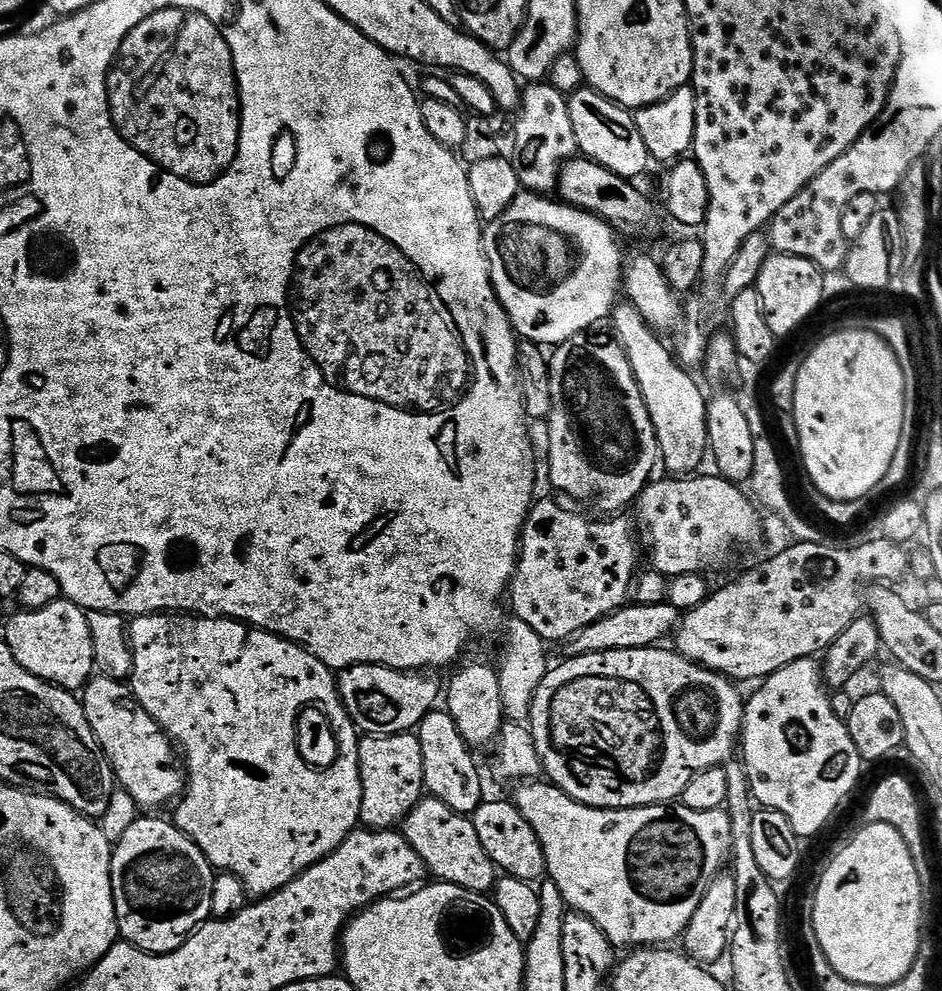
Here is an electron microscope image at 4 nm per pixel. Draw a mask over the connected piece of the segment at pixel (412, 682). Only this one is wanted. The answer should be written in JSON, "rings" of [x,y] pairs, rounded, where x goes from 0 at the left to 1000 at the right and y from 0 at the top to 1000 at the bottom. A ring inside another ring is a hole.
{"rings":[[[373,670],[369,674],[360,675],[357,691],[367,712],[367,720],[372,720],[379,739],[386,743],[417,743],[445,736],[446,730],[464,713],[463,705],[466,702],[468,705],[469,690],[459,682],[462,681],[446,676],[411,674],[404,670]]]}

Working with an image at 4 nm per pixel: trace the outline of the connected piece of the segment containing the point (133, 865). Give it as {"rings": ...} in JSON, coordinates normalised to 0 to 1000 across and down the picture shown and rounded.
{"rings":[[[145,825],[142,834],[138,834],[138,838],[134,838],[134,842],[130,842],[130,846],[122,849],[119,858],[119,901],[126,948],[153,961],[169,963],[189,959],[225,924],[225,895],[228,889],[225,871],[182,826]]]}

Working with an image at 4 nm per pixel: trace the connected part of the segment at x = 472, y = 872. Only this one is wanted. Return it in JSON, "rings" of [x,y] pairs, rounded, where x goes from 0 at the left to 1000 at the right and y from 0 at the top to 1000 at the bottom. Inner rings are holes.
{"rings":[[[451,805],[444,808],[437,820],[429,826],[427,842],[464,889],[485,892],[497,900],[511,902],[525,897],[529,877],[520,862],[512,858],[507,838],[494,820],[478,817],[468,807]]]}

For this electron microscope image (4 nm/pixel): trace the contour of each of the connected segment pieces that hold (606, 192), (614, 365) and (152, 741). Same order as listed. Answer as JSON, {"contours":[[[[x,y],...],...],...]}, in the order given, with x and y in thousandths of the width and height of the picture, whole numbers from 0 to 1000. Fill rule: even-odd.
{"contours":[[[[608,159],[594,169],[588,187],[594,193],[598,205],[642,222],[659,239],[672,238],[675,242],[696,242],[701,238],[701,218],[696,210],[675,191],[670,182],[662,182],[648,172],[635,168],[623,159]]],[[[617,337],[605,341],[600,347],[589,348],[581,364],[582,398],[586,403],[586,412],[580,423],[582,484],[597,499],[613,505],[617,514],[625,513],[620,515],[645,523],[661,518],[658,516],[666,509],[668,512],[690,487],[692,471],[699,468],[699,453],[692,423],[660,349],[654,344],[653,338],[628,338],[633,337]]],[[[99,681],[87,695],[87,709],[91,729],[96,729],[96,737],[119,773],[124,792],[142,805],[145,816],[182,812],[196,798],[197,783],[192,772],[187,772],[184,748],[145,708],[133,687]]]]}

